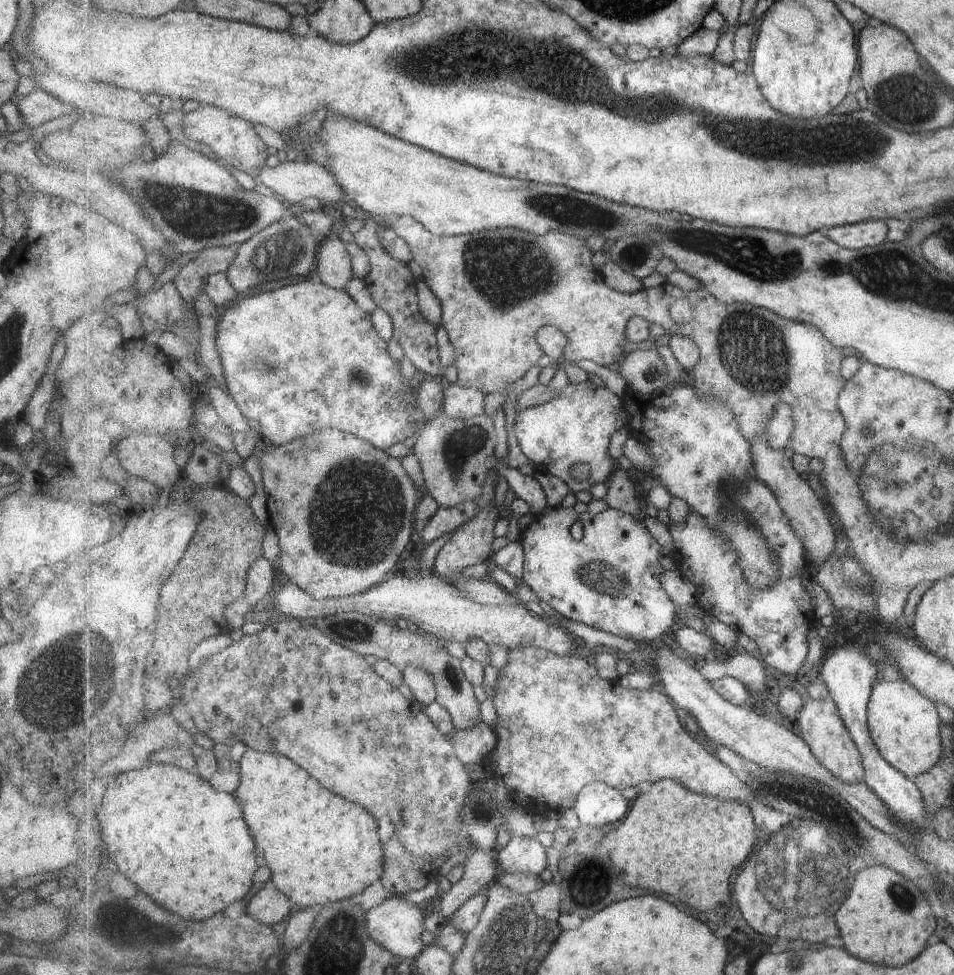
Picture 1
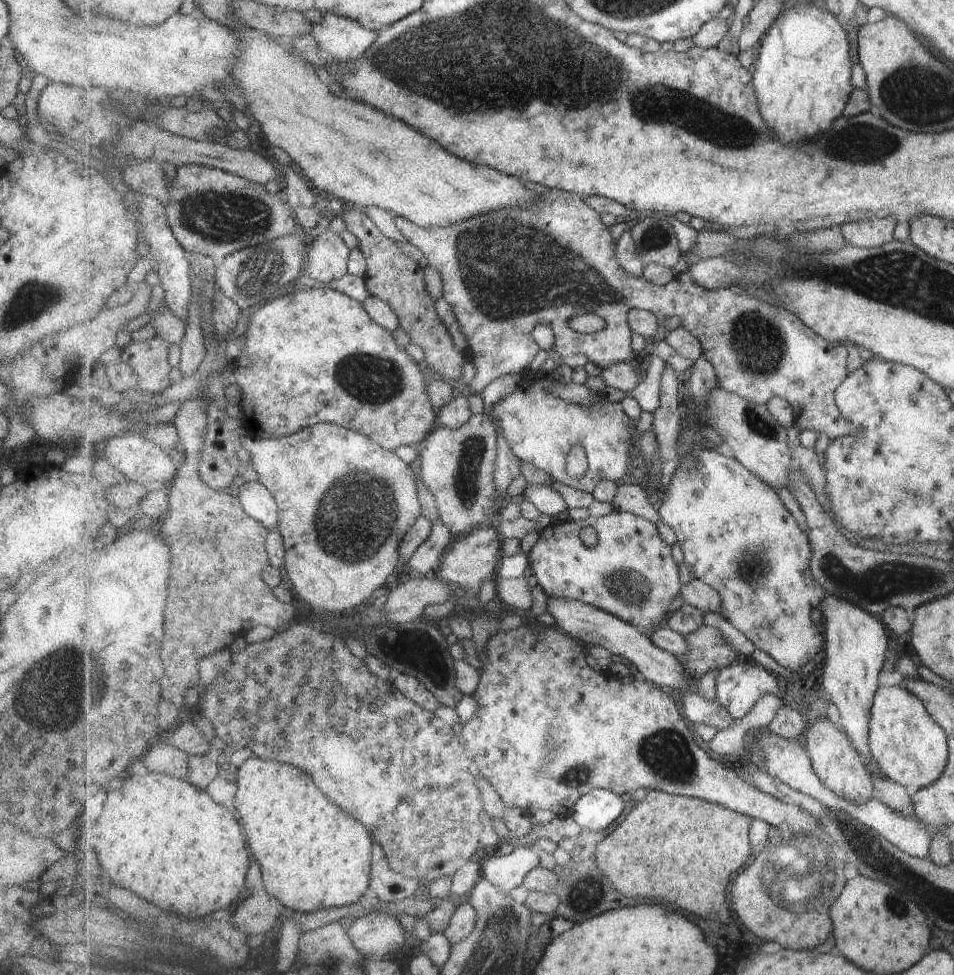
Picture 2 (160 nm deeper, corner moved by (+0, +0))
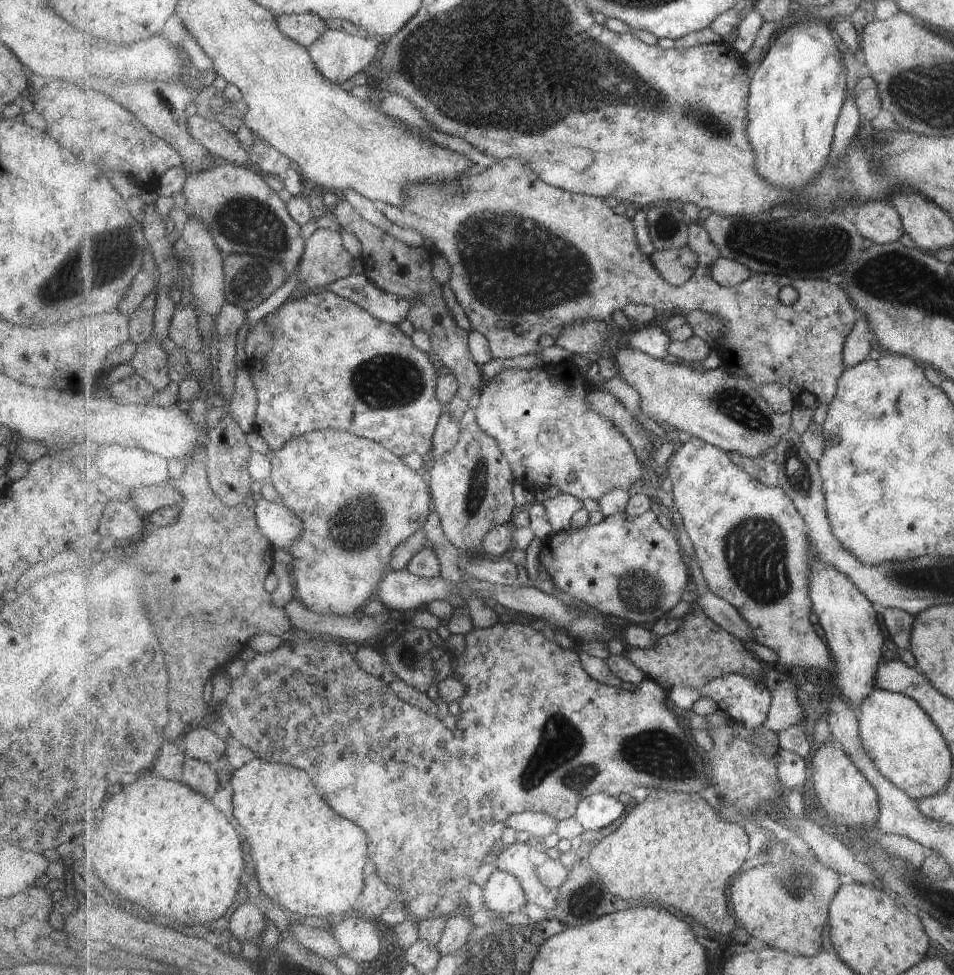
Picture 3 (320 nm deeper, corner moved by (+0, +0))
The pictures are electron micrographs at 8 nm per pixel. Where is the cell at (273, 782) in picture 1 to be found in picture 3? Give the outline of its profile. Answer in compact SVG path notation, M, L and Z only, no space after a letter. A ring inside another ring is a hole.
M261 758L253 759L240 769L232 770L231 784L235 790L235 818L247 830L253 858L257 862L259 884L273 903L301 916L328 916L350 913L359 908L365 888L365 866L369 838L363 828L347 818L335 814L329 804L319 796L313 780L307 772L297 770L287 763L268 763Z

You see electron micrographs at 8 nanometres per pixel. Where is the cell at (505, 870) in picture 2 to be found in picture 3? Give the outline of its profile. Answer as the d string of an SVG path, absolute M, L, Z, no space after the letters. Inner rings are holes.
M495 870L482 890L483 906L493 913L516 913L529 903L521 883L509 871Z

